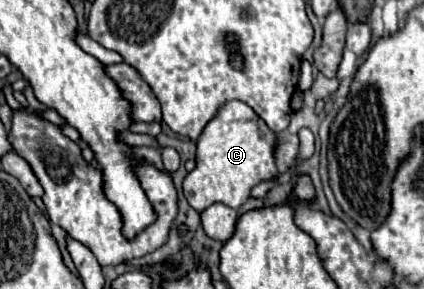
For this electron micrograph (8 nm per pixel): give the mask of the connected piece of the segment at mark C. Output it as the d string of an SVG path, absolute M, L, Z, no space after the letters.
M229 101L219 109L217 117L207 123L197 139L195 169L183 179L185 199L195 211L203 211L213 203L225 203L231 209L239 209L257 183L277 175L273 147L275 133L257 117L257 113L241 101Z

